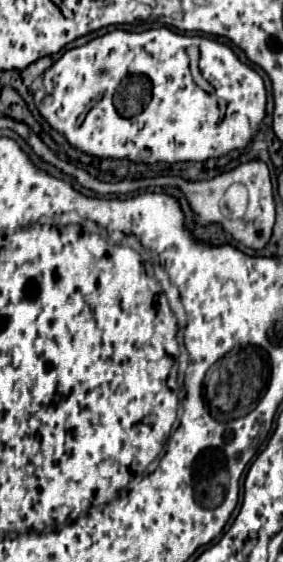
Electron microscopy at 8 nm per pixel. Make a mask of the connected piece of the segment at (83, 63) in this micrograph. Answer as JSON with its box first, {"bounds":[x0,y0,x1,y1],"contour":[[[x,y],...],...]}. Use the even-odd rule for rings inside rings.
{"bounds":[35,27,265,163],"contour":[[[157,27],[157,29],[147,29],[141,33],[131,33],[131,31],[123,31],[123,29],[115,29],[107,35],[101,35],[93,41],[89,41],[83,47],[77,49],[69,49],[57,63],[53,63],[45,75],[43,75],[43,89],[39,89],[35,93],[35,107],[39,109],[39,113],[43,115],[43,119],[61,135],[65,135],[65,139],[69,141],[71,147],[87,153],[87,155],[95,155],[95,157],[105,157],[105,159],[129,159],[133,163],[181,163],[181,161],[207,161],[207,159],[219,159],[223,155],[227,155],[233,149],[245,149],[249,145],[249,141],[253,139],[253,135],[259,131],[259,125],[265,117],[265,85],[263,79],[259,77],[257,71],[253,71],[249,65],[241,63],[235,53],[227,47],[221,45],[215,39],[207,39],[207,37],[199,37],[199,35],[183,35],[177,31],[171,31],[169,27]],[[189,45],[197,45],[201,51],[201,73],[207,81],[211,81],[213,93],[207,93],[203,89],[199,89],[193,79],[191,79],[191,71],[189,71],[189,57],[187,57],[187,47]]]}

